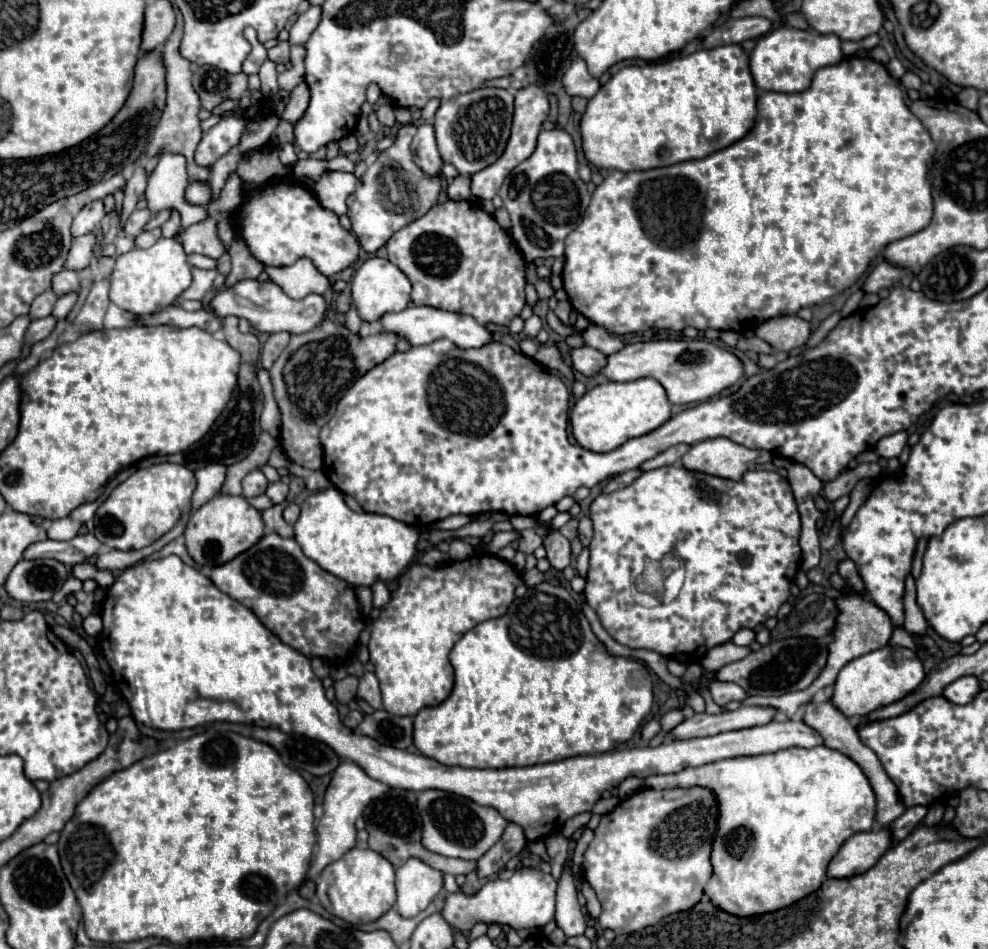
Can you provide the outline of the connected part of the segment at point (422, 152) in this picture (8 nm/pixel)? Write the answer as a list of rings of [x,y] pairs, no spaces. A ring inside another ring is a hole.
[[[424,122],[424,124],[418,126],[418,134],[414,136],[412,150],[414,150],[416,164],[424,172],[428,172],[428,174],[438,174],[440,172],[444,162],[440,158],[438,148],[436,148],[436,138],[434,138],[432,122]]]

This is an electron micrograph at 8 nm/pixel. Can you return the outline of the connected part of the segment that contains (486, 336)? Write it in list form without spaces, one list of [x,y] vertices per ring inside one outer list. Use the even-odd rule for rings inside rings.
[[[408,306],[402,312],[384,314],[380,324],[384,330],[396,332],[400,338],[406,338],[412,346],[430,344],[438,338],[448,338],[458,348],[482,348],[482,346],[492,342],[492,332],[486,326],[478,324],[476,318],[466,316],[466,314],[458,314],[458,312],[446,312],[446,310],[430,308],[430,306]]]

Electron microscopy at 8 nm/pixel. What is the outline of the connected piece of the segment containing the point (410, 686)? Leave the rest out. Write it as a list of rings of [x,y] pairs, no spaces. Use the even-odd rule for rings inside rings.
[[[474,554],[468,560],[454,562],[444,568],[428,568],[422,564],[412,564],[402,576],[398,588],[392,592],[390,602],[380,610],[380,618],[372,624],[370,636],[370,660],[376,666],[376,678],[380,682],[382,706],[394,716],[416,716],[426,706],[438,706],[444,702],[454,686],[454,668],[448,654],[456,640],[474,628],[476,624],[500,618],[514,600],[514,590],[522,582],[512,564],[492,556]]]

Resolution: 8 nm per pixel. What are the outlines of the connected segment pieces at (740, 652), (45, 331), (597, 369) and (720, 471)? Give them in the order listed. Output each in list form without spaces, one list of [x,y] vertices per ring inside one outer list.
[[[726,642],[726,644],[720,644],[716,648],[712,648],[702,664],[706,666],[706,670],[720,670],[722,666],[730,664],[730,662],[736,662],[736,660],[742,660],[744,656],[748,656],[750,652],[750,646],[736,646],[732,642]]]
[[[46,316],[46,318],[40,318],[40,320],[32,320],[28,330],[26,330],[26,336],[24,340],[28,342],[40,342],[44,340],[56,326],[56,318],[54,316]]]
[[[582,346],[572,350],[572,364],[578,372],[582,372],[588,378],[598,376],[606,366],[606,356],[600,350],[594,350],[590,346]]]
[[[712,438],[694,444],[682,456],[682,466],[690,472],[704,472],[728,480],[740,480],[746,470],[770,460],[772,454],[766,450],[744,448],[728,438]]]

